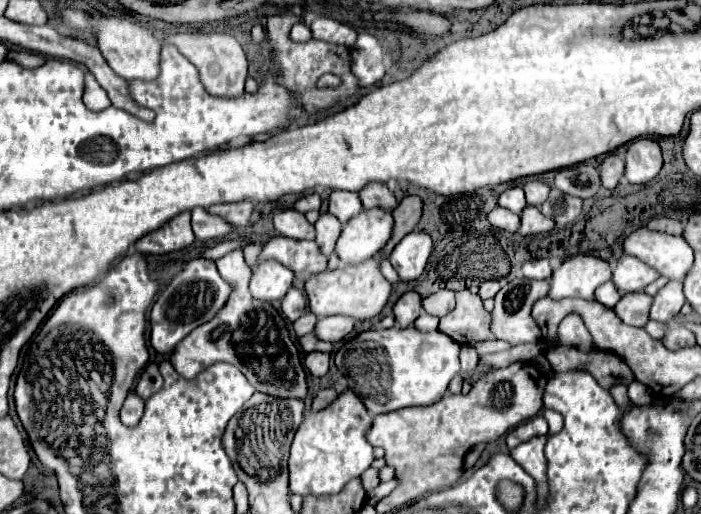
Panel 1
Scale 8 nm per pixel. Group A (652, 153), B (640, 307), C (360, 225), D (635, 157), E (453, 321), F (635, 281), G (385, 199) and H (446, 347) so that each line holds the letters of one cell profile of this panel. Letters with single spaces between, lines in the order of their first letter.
A D
B
C
E
F
G
H

